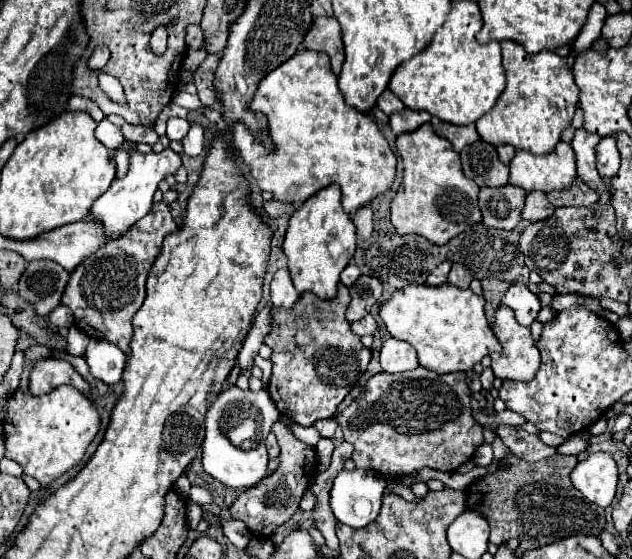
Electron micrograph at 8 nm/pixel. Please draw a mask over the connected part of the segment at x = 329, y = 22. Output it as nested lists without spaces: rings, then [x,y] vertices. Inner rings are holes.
[[[314,16],[308,32],[304,34],[308,50],[322,50],[330,56],[332,72],[338,74],[344,62],[344,44],[338,34],[338,20],[332,16]]]

